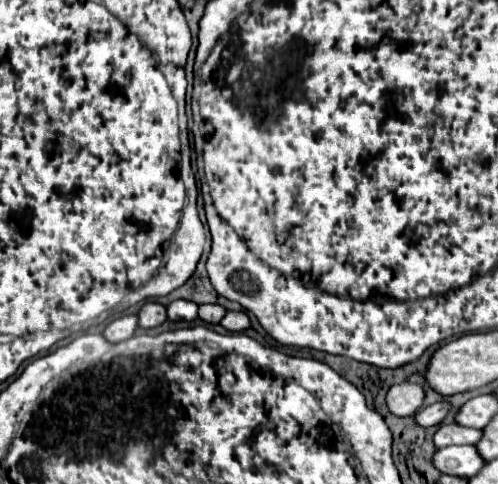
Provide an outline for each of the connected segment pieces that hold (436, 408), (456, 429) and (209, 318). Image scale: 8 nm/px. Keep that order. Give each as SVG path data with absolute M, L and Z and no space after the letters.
M446 400L436 402L436 404L428 406L428 408L422 408L422 410L416 414L416 422L418 422L420 426L424 426L424 428L426 428L426 426L436 426L436 424L440 424L440 422L446 418L448 410L450 410L450 404L448 404Z
M448 424L440 426L438 432L434 434L434 444L436 448L452 446L452 444L476 444L482 438L482 430L460 426L460 424Z
M202 304L198 312L198 316L210 324L218 324L224 318L224 314L226 314L226 308L222 308L220 304Z

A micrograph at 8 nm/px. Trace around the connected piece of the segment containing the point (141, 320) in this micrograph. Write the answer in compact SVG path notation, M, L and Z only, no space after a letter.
M146 302L138 312L138 324L142 328L154 328L166 320L166 306L158 302Z

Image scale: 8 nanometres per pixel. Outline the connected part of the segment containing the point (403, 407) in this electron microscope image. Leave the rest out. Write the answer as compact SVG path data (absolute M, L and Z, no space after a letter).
M404 382L404 384L396 384L388 390L386 404L388 404L390 412L396 416L412 416L422 408L424 398L426 398L426 392L420 384Z

